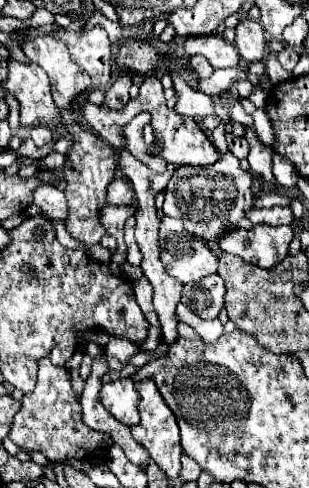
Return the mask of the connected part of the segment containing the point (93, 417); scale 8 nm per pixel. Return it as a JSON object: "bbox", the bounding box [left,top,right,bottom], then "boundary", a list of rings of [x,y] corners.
{"bbox":[81,358,129,432],"boundary":[[[97,358],[93,362],[93,370],[91,376],[87,378],[87,384],[83,388],[81,394],[81,406],[83,406],[83,420],[87,422],[89,428],[99,430],[99,432],[129,432],[129,428],[125,424],[119,424],[119,420],[115,420],[105,406],[99,400],[99,392],[103,386],[103,376],[109,372],[109,364],[105,358]]]}

